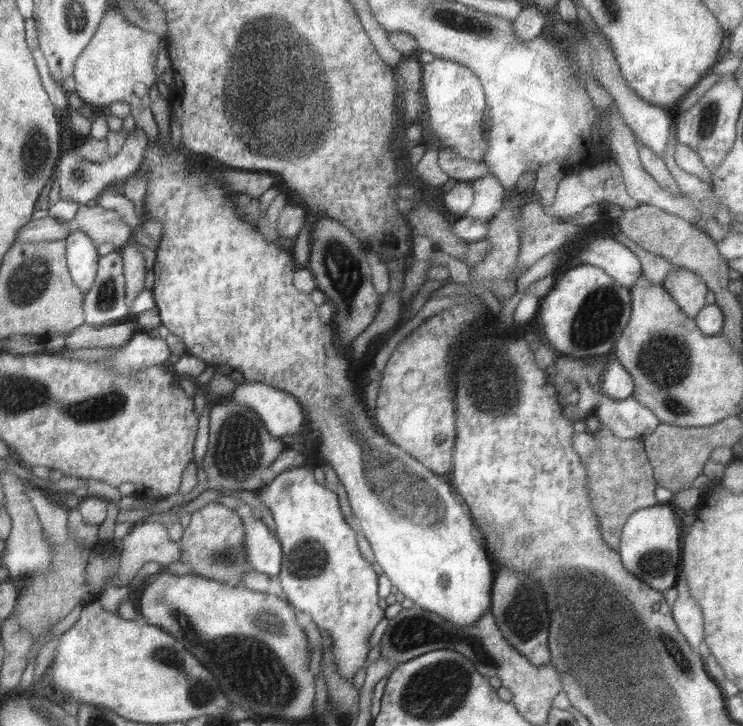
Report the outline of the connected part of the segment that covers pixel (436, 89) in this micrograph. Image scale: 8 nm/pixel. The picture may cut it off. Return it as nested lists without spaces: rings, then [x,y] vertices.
[[[436,57],[429,63],[424,63],[422,75],[422,92],[424,94],[424,126],[425,137],[434,136],[438,146],[456,152],[460,158],[474,160],[478,164],[484,161],[484,156],[490,148],[486,131],[482,122],[486,120],[486,95],[480,78],[468,67],[453,60]]]

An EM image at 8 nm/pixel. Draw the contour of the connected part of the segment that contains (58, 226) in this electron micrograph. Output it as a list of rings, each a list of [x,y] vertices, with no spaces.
[[[51,215],[41,219],[32,220],[24,226],[19,235],[19,242],[33,244],[34,242],[56,241],[68,239],[77,229],[76,220],[70,224],[63,224],[58,218]]]

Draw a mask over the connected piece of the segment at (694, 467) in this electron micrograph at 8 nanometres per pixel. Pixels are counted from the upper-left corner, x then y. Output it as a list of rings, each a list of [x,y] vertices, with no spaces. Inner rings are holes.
[[[661,422],[658,428],[643,441],[657,484],[669,488],[672,493],[689,488],[694,479],[703,474],[704,464],[710,459],[712,450],[716,446],[722,446],[718,424],[707,427],[680,427]]]

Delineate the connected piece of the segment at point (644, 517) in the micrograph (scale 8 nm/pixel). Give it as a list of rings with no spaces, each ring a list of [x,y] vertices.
[[[671,503],[639,508],[627,518],[621,532],[619,552],[624,568],[660,592],[674,587],[682,565],[682,530],[680,511]]]

